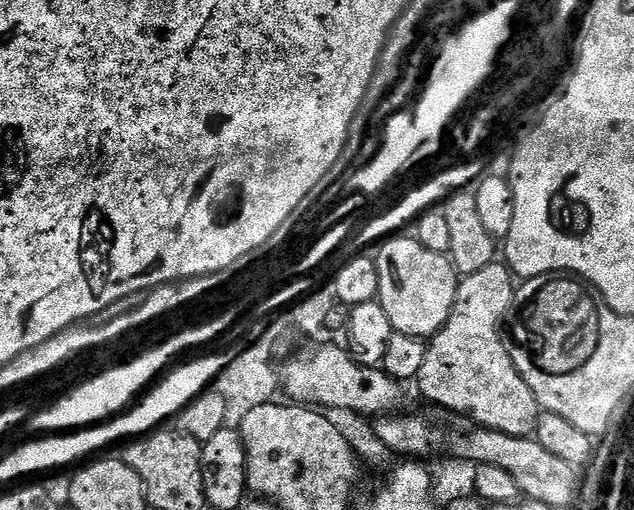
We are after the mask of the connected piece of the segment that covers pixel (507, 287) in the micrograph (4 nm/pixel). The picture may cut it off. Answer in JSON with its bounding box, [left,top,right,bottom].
[415,262,542,437]

